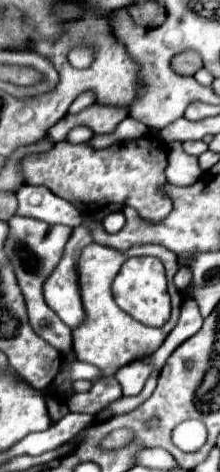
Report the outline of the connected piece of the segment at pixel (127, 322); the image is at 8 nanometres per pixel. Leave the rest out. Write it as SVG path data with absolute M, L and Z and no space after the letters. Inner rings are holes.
M89 244L83 252L81 252L81 258L79 258L79 290L81 290L81 300L83 300L83 306L87 308L87 320L73 330L73 350L77 352L77 358L81 362L89 362L89 364L95 364L97 368L103 370L105 376L115 376L115 372L119 368L123 368L127 362L131 360L137 360L141 356L149 356L151 352L155 352L159 348L159 344L167 338L167 334L173 330L173 326L177 324L177 318L179 318L179 306L181 306L181 294L179 290L173 286L173 276L175 272L179 270L177 266L177 256L163 248L161 245L156 244L143 244L135 245L125 252L121 250L115 250L115 248L107 248L107 246L101 246L101 244ZM137 256L157 256L163 266L165 266L165 274L167 277L167 291L169 296L173 298L173 316L169 318L169 322L165 322L163 326L159 328L151 328L151 326L145 326L141 324L139 320L131 318L127 312L123 312L113 296L111 296L111 288L107 284L113 282L113 278L117 276L121 264L127 260L127 258Z

